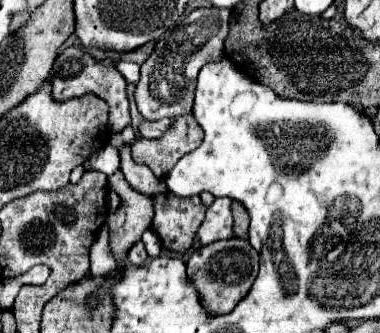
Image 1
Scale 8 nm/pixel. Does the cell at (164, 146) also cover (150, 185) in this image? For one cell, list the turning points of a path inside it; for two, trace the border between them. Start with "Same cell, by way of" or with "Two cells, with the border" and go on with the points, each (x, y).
Two cells, with the border (131, 146), (132, 160), (134, 160), (136, 164), (148, 166), (148, 168), (152, 170), (156, 178), (165, 179)

